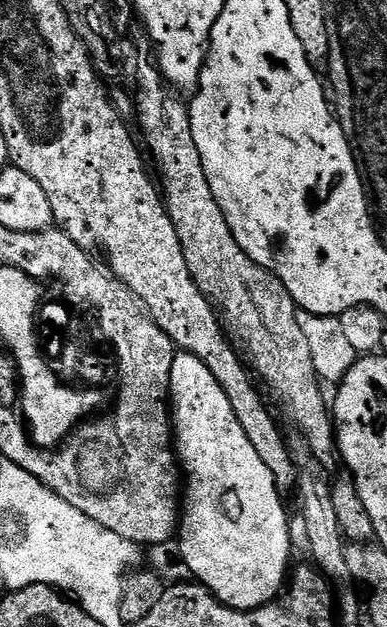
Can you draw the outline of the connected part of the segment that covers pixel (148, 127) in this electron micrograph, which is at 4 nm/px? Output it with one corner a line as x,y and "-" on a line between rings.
145,43
137,53
137,121
141,124
141,133
145,136
150,151
153,152
153,161
161,172
159,185
163,190
165,208
169,218
175,223
187,267
193,270
193,282
201,289
201,294
212,301
230,342
247,358
252,372
259,378
267,393
269,388
268,396
271,401
273,396
272,404
279,413
281,408
280,416
285,416
297,428
294,430
311,447
311,455
315,455
321,465
332,467
339,461
335,422
327,404
327,397
321,394
323,382
317,376
315,363
311,363
311,346
307,343
307,335
303,335
303,327
299,327
297,304
274,273
259,267
259,263
251,260
243,247
235,243
235,235
231,235
231,227
227,227
227,219
223,219
223,211
219,211
219,203
215,203
215,195
211,195
211,183
207,183
203,159
199,159
195,135
191,135
188,104
184,100
181,102
176,96
180,97
161,74
153,45

